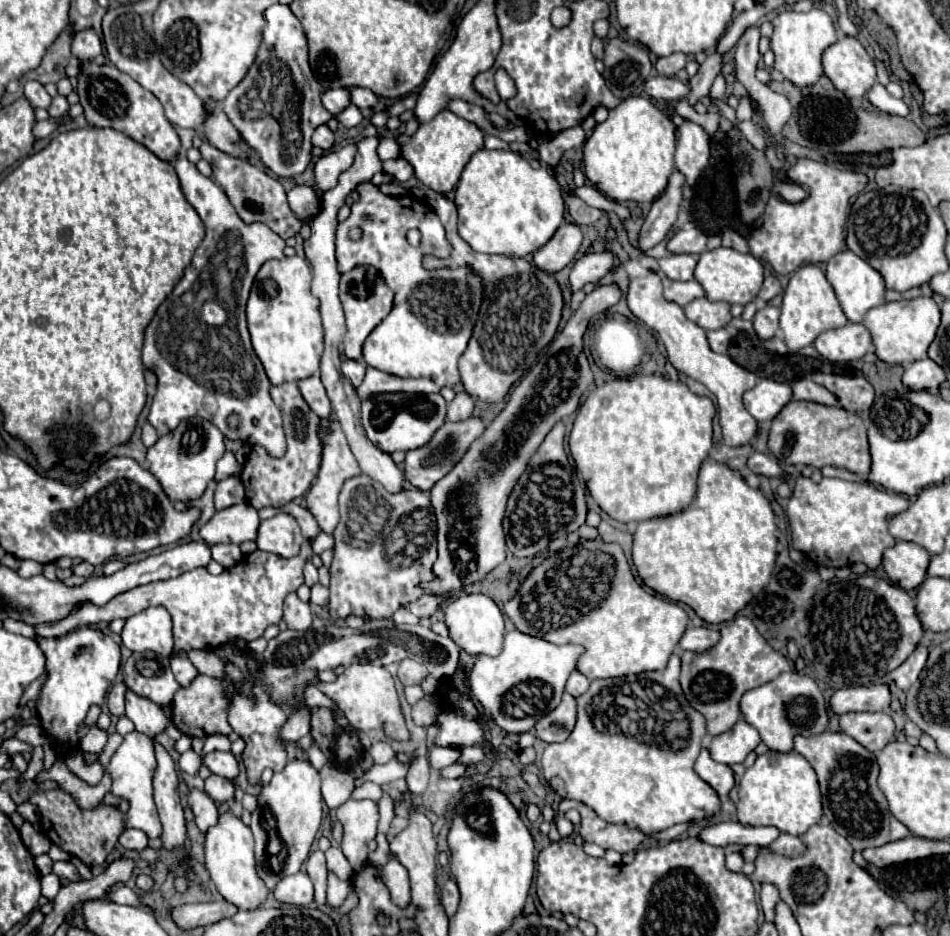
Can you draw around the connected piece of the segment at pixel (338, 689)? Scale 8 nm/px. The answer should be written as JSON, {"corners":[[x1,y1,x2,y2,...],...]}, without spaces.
{"corners":[[353,664,349,666,335,682,319,682,317,688,327,694,349,718,351,726,355,730,371,730,371,728,383,728,387,740,399,740,407,742,411,740,411,734,405,726,405,718,401,712,401,704,397,698,393,676,383,666,373,664]]}

